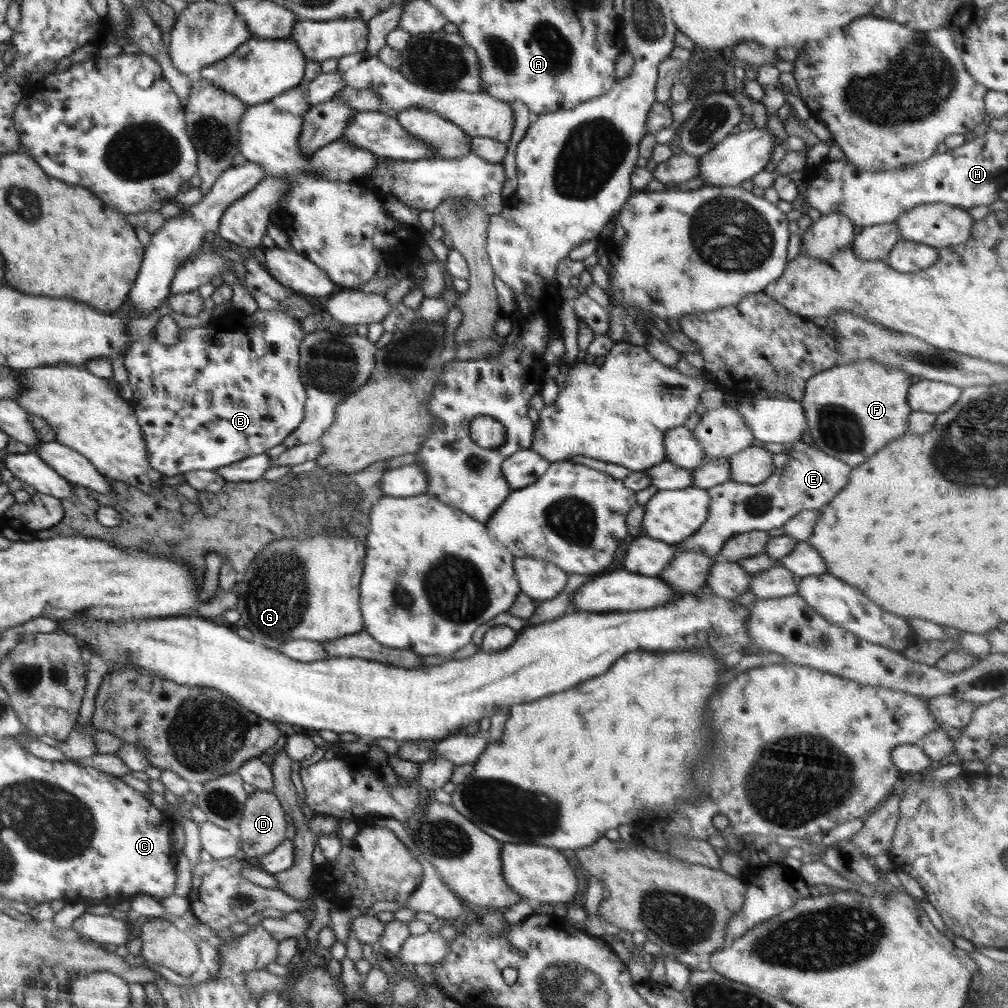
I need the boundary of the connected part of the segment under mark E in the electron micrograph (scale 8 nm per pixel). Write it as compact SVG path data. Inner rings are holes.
M802 439L790 442L790 446L791 451L786 452L788 463L784 468L772 471L764 482L751 485L726 481L707 489L710 506L706 520L694 534L674 544L678 554L683 550L691 550L715 558L730 537L783 527L790 518L802 511L823 508L846 486L853 467L820 449L808 446Z

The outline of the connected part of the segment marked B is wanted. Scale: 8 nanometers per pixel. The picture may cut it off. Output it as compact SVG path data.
M256 309L249 315L243 315L238 324L228 325L220 319L213 319L206 327L179 329L179 341L172 346L160 344L154 338L135 341L130 345L125 354L125 367L128 371L128 380L132 386L133 400L135 401L138 420L141 430L144 431L145 442L148 444L149 465L165 477L184 474L191 470L214 470L222 466L244 460L252 455L265 453L266 450L278 444L296 430L296 427L304 419L307 392L299 373L299 346L304 340L305 333L302 331L302 321L299 321L292 311L280 309L262 310Z

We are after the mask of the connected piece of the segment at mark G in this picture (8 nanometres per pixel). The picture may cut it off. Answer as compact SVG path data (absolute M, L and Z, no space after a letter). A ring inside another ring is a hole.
M316 533L311 537L306 537L305 539L282 537L269 542L266 546L263 546L261 551L258 551L255 554L254 560L252 560L252 562L247 566L245 573L239 577L235 584L235 588L237 588L238 593L238 602L235 608L240 613L240 620L242 620L244 628L252 632L254 635L254 642L275 651L277 651L278 648L282 648L285 644L288 644L288 641L292 640L306 639L322 642L326 640L334 640L350 634L360 633L364 630L364 623L362 623L362 613L359 603L359 584L363 573L365 554L365 542L354 535Z

